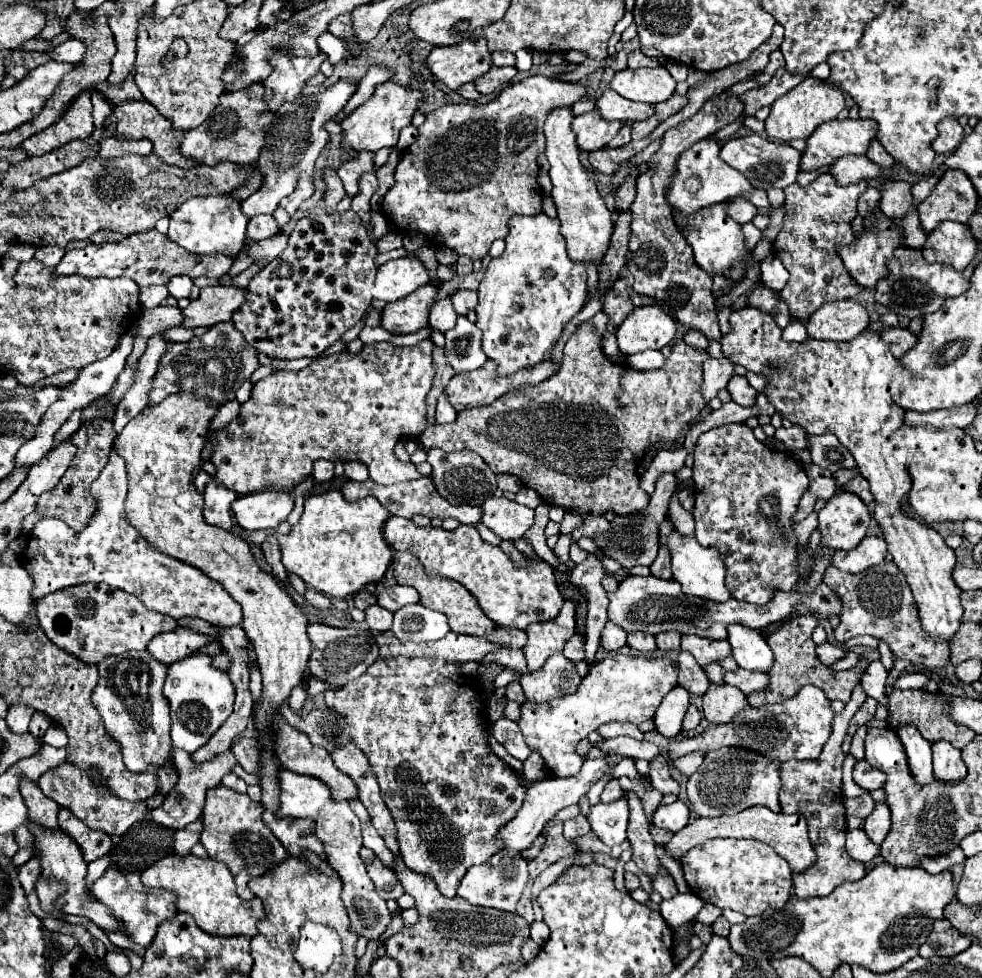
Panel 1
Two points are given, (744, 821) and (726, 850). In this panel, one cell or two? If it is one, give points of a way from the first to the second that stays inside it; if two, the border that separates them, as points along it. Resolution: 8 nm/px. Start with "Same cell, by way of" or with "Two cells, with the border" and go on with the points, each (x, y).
Two cells, with the border (681, 862), (688, 851), (715, 838), (754, 840), (767, 843), (770, 847), (773, 847), (776, 853), (788, 862), (793, 872)

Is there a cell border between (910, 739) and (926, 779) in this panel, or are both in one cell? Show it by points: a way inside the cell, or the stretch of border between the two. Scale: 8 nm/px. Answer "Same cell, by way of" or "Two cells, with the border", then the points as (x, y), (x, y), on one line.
Same cell, by way of (918, 759)

